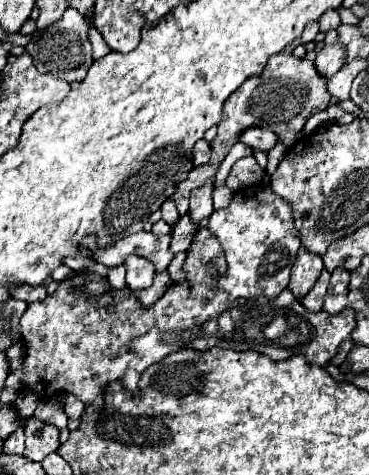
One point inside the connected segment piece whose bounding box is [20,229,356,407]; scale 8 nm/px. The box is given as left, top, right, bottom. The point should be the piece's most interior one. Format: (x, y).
(77, 345)

